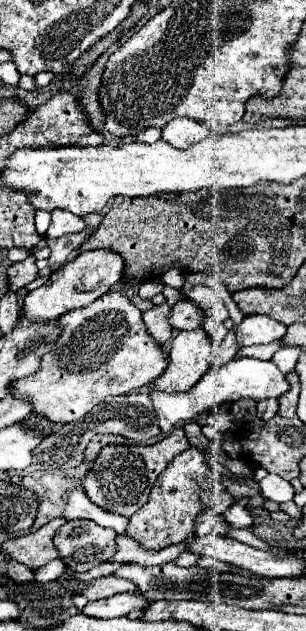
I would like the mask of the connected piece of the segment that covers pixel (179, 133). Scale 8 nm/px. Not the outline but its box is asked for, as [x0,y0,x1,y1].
[162,118,210,148]

